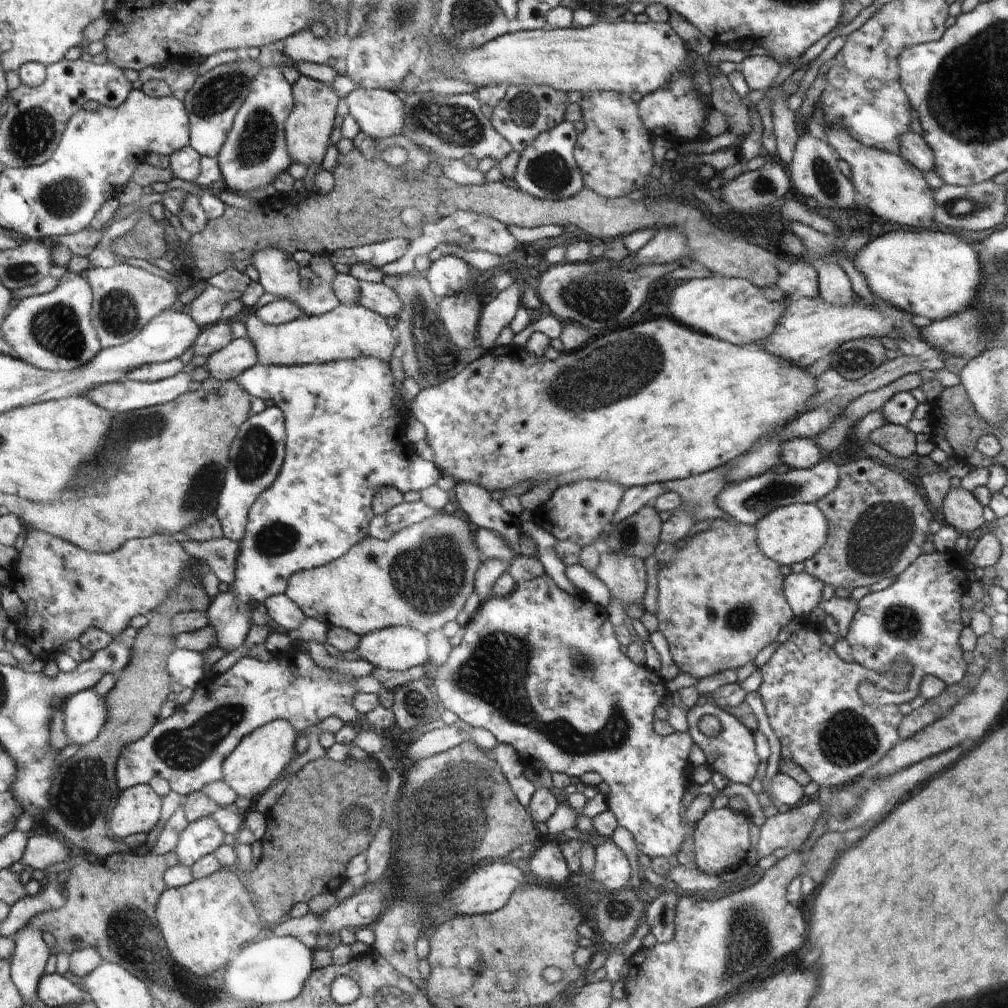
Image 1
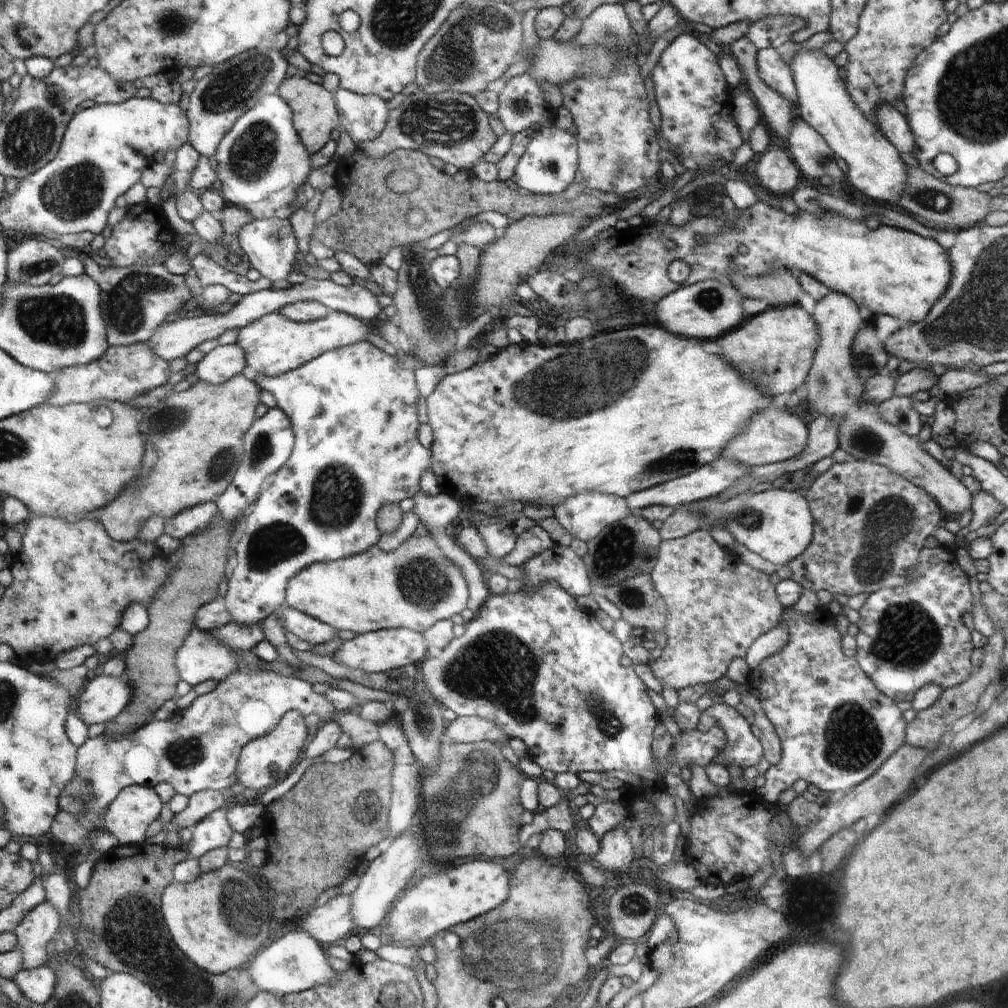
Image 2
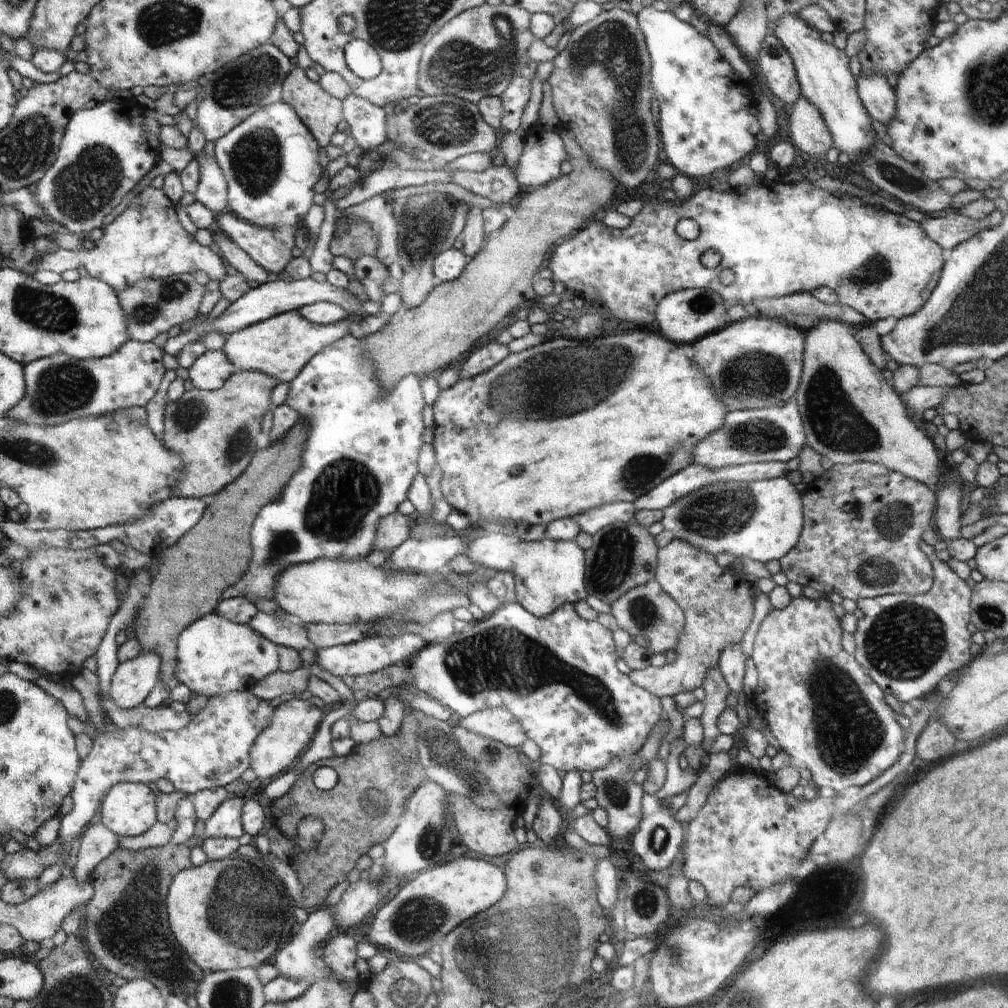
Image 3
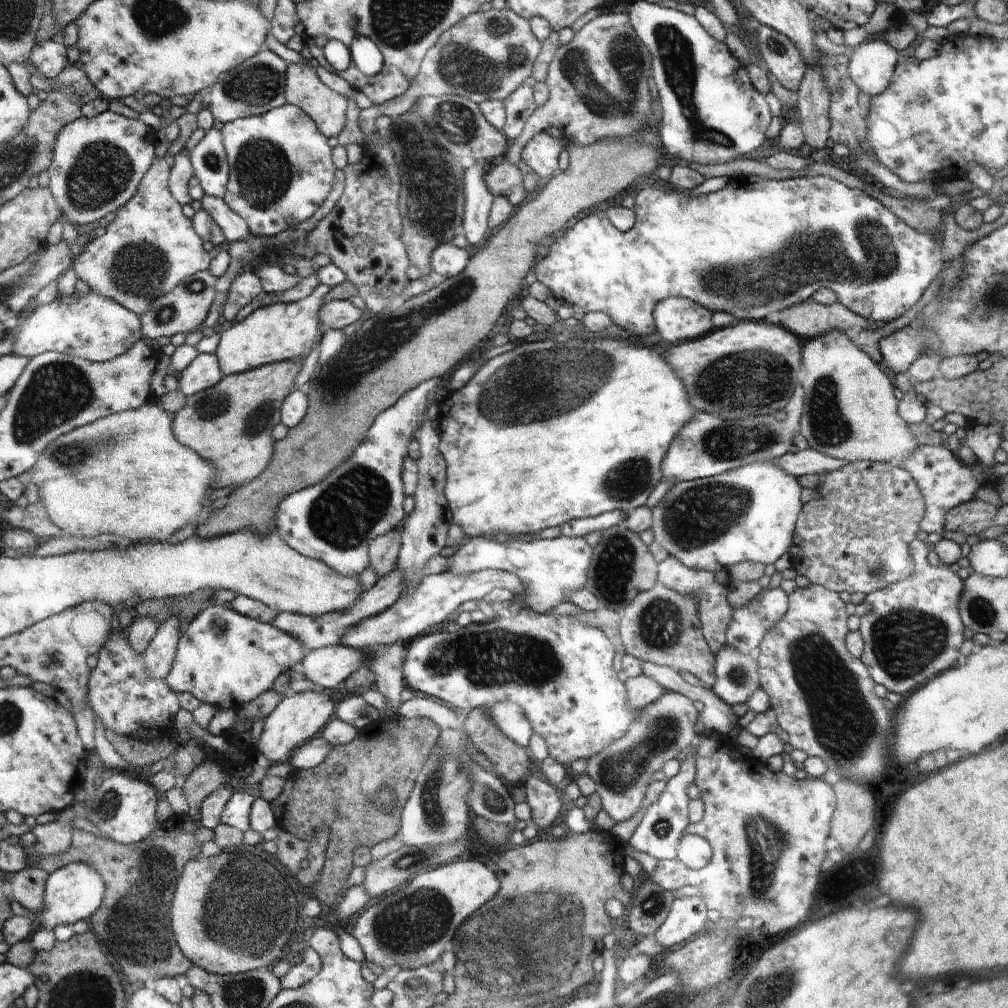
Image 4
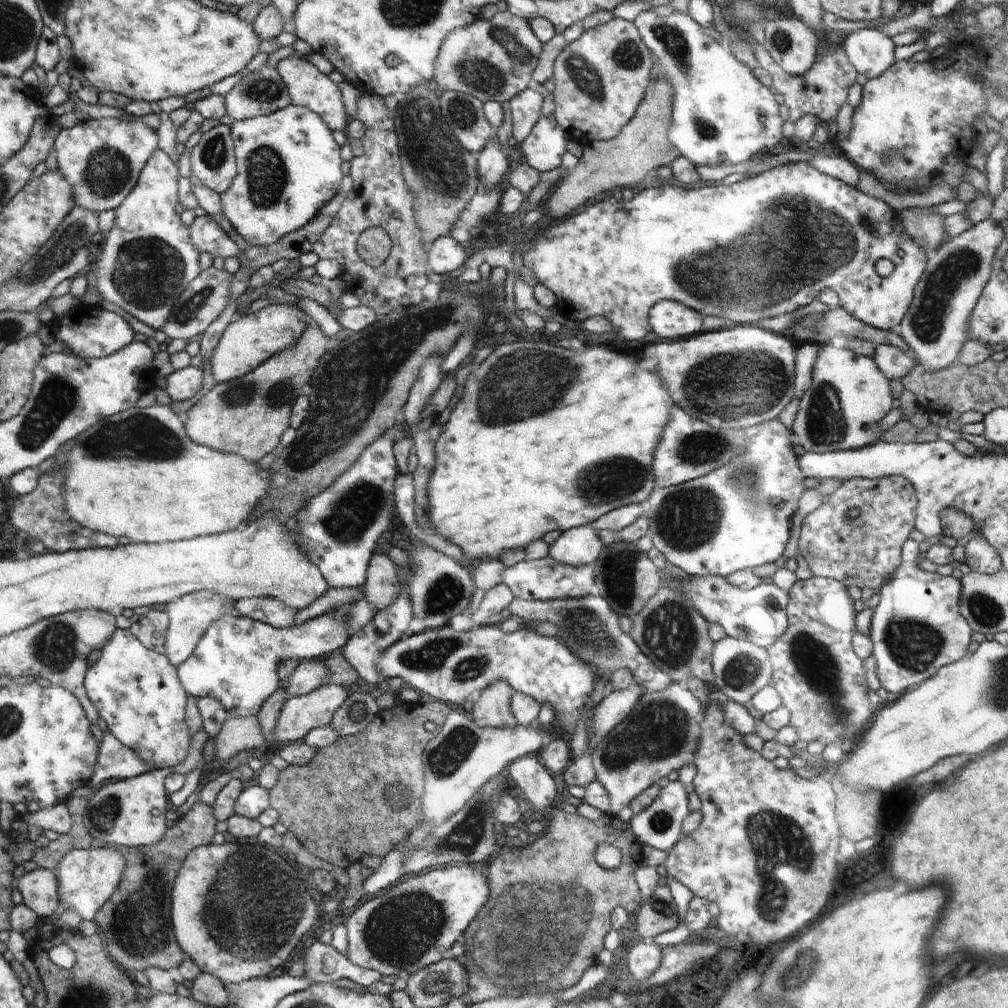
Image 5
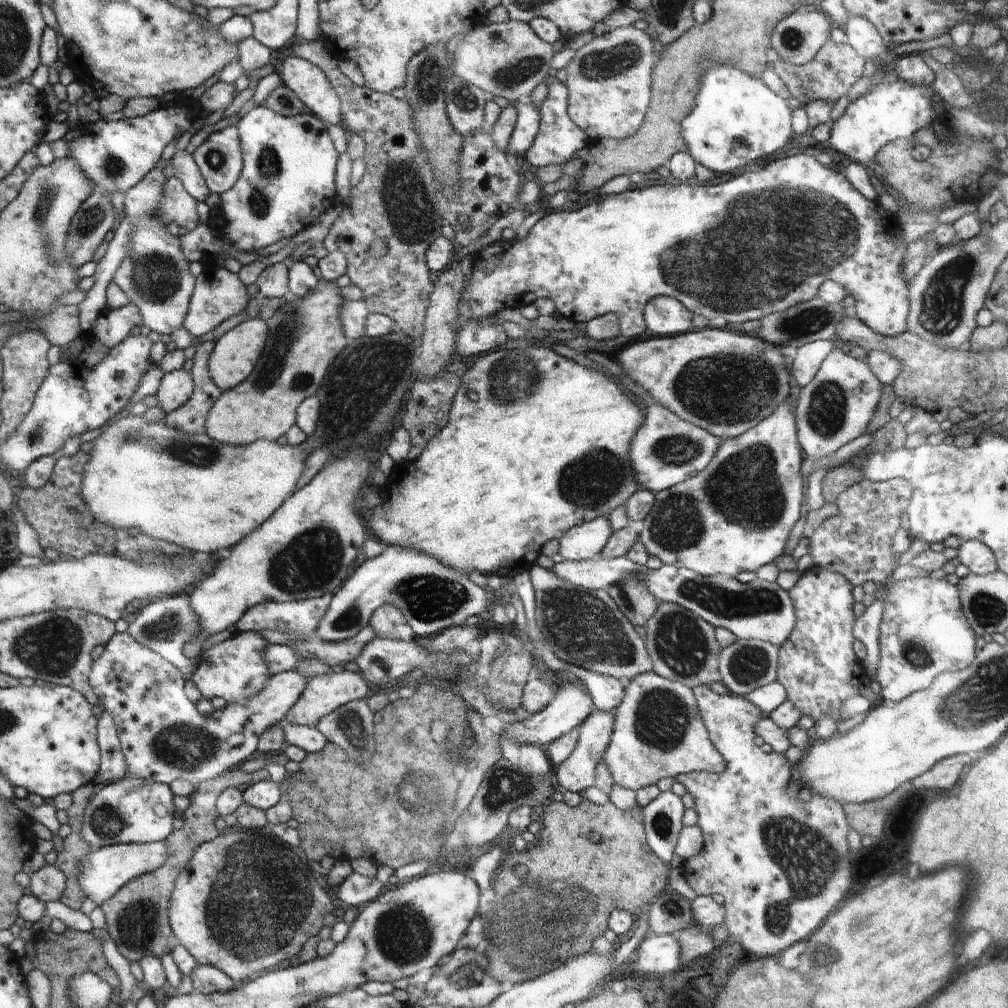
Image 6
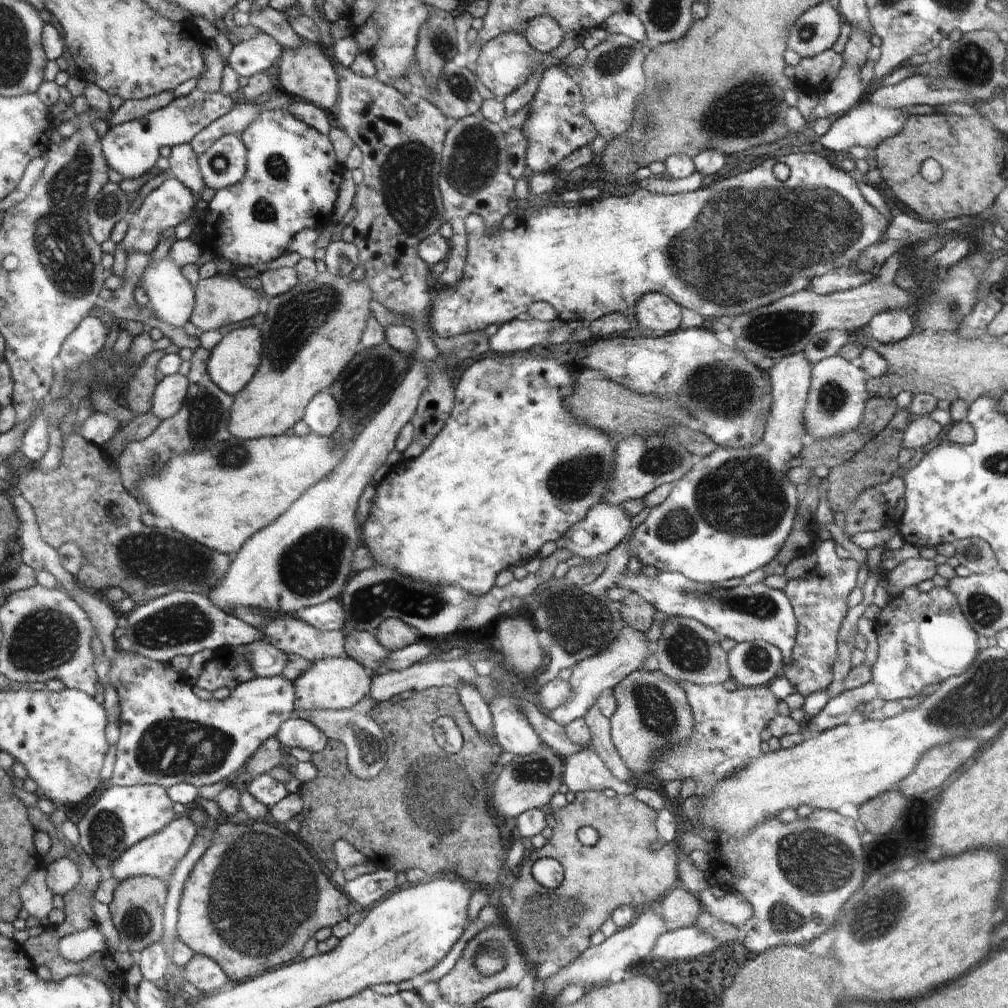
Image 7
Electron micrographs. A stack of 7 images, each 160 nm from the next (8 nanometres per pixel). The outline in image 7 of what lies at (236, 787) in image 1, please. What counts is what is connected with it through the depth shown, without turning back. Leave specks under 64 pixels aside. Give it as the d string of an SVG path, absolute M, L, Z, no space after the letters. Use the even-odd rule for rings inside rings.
M328 657L313 662L293 680L296 709L350 709L369 694L373 676L350 657Z

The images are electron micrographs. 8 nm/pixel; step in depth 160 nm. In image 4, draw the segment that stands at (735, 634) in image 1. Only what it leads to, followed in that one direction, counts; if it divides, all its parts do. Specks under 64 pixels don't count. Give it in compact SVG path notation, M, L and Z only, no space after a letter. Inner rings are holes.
M668 555L663 561L657 563L657 582L671 589L677 590L682 594L693 594L699 596L699 619L701 622L701 631L710 647L710 650L716 654L722 648L728 638L727 628L732 620L734 608L730 608L728 600L726 600L726 586L724 580L716 582L714 572L708 570L696 570L683 565L677 558ZM640 673L636 677L625 678L627 689L627 709L629 711L641 711L649 704L655 703L666 692L651 677Z

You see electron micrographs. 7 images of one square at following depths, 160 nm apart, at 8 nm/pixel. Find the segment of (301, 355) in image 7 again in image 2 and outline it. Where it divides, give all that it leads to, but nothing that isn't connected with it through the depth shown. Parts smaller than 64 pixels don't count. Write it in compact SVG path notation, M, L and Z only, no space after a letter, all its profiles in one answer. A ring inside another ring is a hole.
M239 372L234 378L221 385L213 385L199 379L184 391L168 391L163 399L146 407L142 410L140 424L142 424L142 434L146 434L146 438L154 444L158 452L158 462L154 466L154 472L144 480L142 486L136 482L128 490L122 490L120 496L108 507L104 507L102 511L89 513L88 518L102 521L110 537L125 543L136 539L141 526L153 514L165 519L187 508L213 501L216 496L222 495L231 486L240 463L243 462L246 434L257 419L255 410L260 404L258 392L260 392L258 383L243 372Z

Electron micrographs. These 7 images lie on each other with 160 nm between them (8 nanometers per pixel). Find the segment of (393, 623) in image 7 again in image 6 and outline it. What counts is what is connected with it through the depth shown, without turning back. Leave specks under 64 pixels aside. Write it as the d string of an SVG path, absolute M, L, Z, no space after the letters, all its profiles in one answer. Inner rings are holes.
M392 605L377 608L371 616L369 626L381 639L411 642L417 638L417 634L405 622L402 613Z

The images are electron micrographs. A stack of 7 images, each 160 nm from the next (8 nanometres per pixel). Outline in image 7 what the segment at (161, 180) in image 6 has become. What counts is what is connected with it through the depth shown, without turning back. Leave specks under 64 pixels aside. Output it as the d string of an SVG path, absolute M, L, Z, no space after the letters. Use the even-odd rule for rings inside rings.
M152 254L149 256L149 266L141 276L138 286L142 285L151 300L149 308L164 322L174 326L184 326L191 320L195 308L195 289L181 274L181 269L169 256L159 262L155 262Z

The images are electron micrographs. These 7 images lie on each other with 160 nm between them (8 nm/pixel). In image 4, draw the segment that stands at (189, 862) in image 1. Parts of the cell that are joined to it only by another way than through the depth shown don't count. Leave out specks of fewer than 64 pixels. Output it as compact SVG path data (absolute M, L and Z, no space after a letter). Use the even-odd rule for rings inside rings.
M244 789L231 794L230 800L225 804L221 814L221 822L243 833L251 829L251 808L256 796Z

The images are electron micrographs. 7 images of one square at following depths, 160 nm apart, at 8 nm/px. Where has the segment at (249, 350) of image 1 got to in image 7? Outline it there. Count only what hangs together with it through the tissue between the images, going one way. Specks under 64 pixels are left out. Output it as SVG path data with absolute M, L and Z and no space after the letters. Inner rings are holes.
M180 373L166 375L156 385L151 402L151 411L161 422L171 419L186 402L187 392L189 390L190 382L184 375Z

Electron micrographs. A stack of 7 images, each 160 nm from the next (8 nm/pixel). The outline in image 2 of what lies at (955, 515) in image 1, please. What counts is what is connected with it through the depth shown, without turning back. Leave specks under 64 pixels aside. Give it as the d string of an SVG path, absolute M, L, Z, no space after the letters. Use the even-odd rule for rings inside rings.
M830 291L819 300L811 314L819 332L819 342L816 345L814 362L811 364L810 374L807 376L807 382L803 384L805 392L805 402L807 403L807 422L814 419L825 417L835 421L838 428L839 448L850 454L850 456L859 461L868 461L888 467L897 475L903 476L908 482L925 490L944 510L945 514L960 514L971 510L972 495L963 485L961 479L958 479L950 470L942 466L929 452L923 449L923 437L907 435L900 427L895 427L888 421L885 421L877 411L878 404L870 401L863 401L865 394L865 380L861 379L853 365L853 341L858 330L863 326L864 320L860 317L859 306L848 295Z

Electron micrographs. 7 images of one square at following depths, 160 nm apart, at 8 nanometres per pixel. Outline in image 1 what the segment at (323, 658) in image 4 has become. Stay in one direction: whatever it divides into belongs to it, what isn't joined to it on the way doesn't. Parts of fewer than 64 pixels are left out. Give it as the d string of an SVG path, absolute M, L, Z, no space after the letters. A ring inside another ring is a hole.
M388 627L364 635L355 651L361 660L381 669L408 670L429 662L426 634L410 627Z

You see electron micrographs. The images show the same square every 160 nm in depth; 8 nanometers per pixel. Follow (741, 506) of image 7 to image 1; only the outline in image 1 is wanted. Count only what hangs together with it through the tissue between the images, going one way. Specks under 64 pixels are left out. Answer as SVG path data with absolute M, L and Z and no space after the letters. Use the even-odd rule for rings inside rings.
M792 503L776 507L754 524L759 549L780 566L791 566L812 558L826 544L827 517L814 503Z

